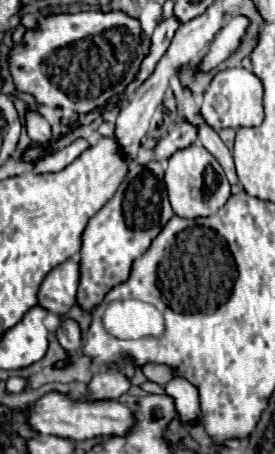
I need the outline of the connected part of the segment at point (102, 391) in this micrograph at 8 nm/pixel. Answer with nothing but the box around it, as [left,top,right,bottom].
[89,368,129,400]

